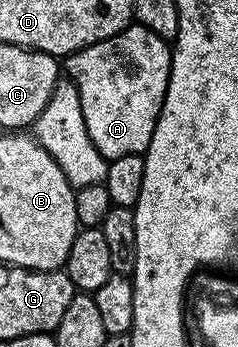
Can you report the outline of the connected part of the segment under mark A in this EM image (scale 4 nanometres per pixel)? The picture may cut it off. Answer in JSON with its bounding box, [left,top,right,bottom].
[66,25,171,161]

